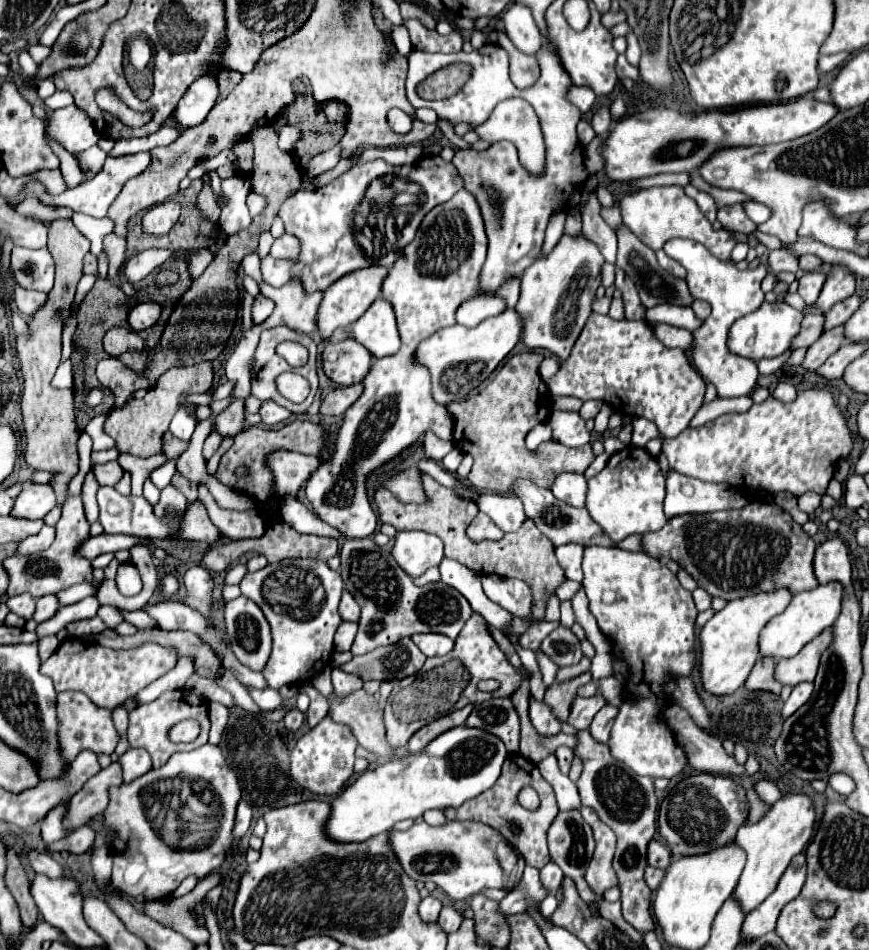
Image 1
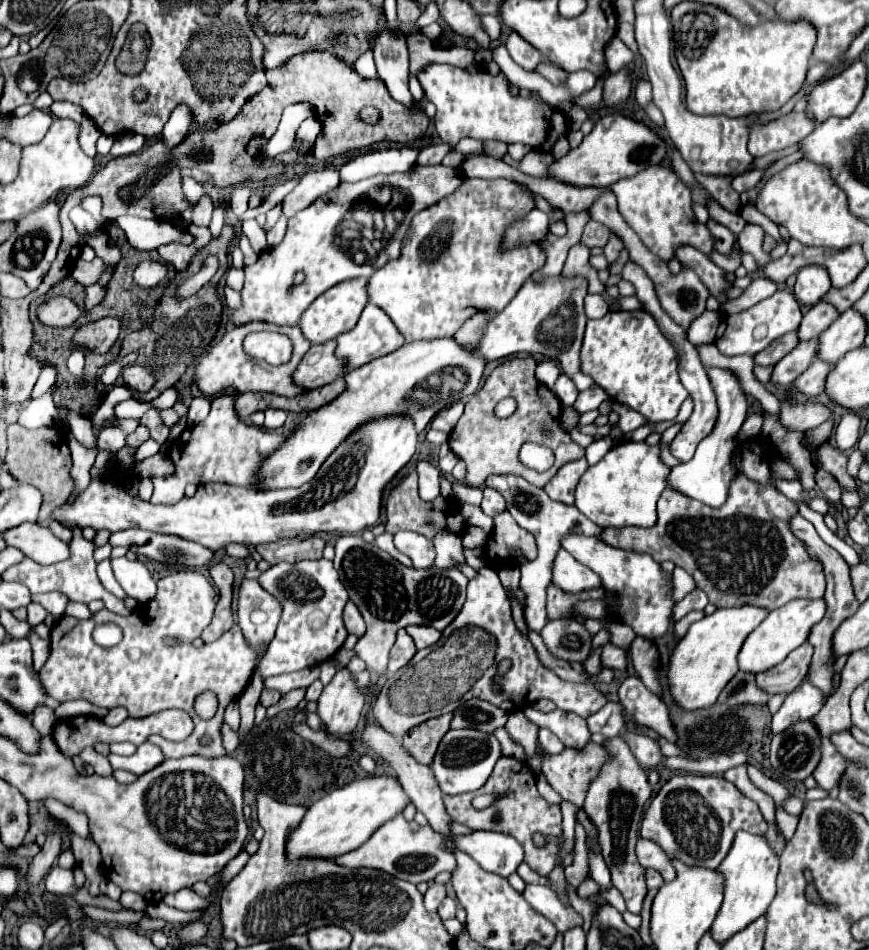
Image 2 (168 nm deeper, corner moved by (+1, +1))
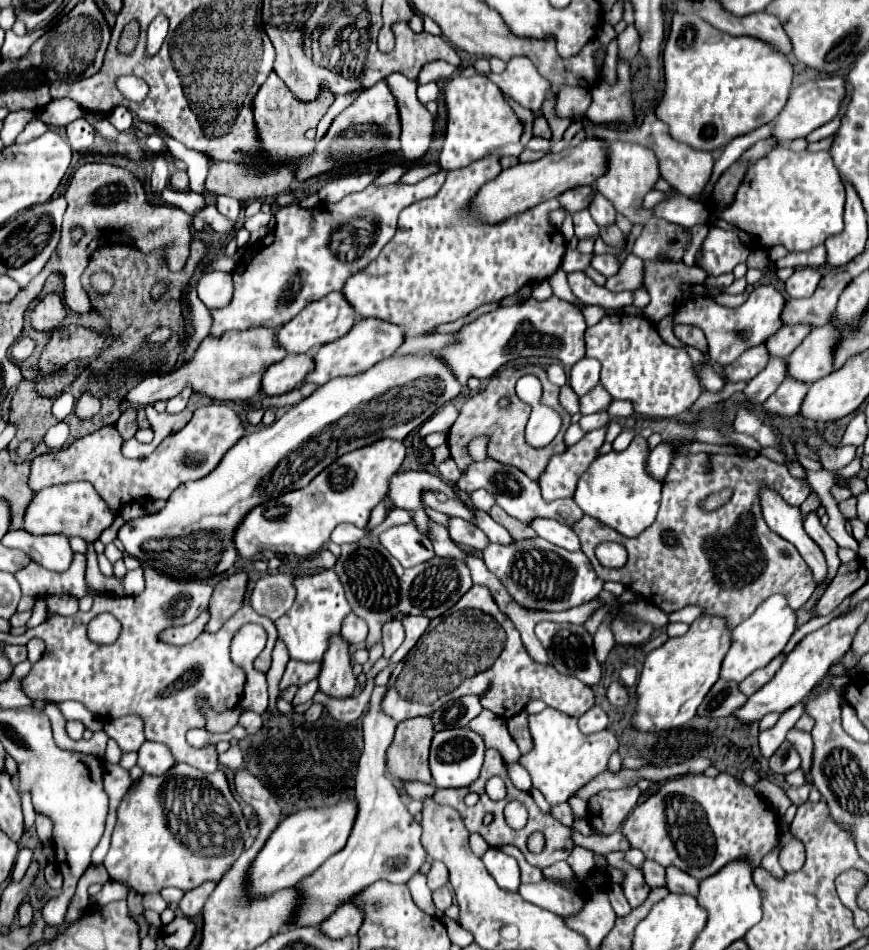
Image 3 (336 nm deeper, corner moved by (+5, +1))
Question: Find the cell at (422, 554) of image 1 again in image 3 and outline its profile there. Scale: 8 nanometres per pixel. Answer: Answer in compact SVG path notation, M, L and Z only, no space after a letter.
M402 524L388 528L386 532L380 534L380 544L404 566L412 568L416 564L428 562L434 558L432 542L424 538L416 526L412 524Z

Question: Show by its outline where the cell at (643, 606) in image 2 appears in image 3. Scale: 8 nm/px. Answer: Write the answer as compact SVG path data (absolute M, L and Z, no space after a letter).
M536 518L536 522L532 522L532 528L536 530L536 534L564 550L570 552L578 552L580 550L580 540L576 536L576 532L570 526L564 526L556 520L546 520L546 518Z

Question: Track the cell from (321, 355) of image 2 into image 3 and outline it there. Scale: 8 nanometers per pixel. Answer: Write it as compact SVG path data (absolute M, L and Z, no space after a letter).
M288 354L282 362L272 364L264 372L264 390L266 396L276 396L302 386L306 376L314 370L312 354Z

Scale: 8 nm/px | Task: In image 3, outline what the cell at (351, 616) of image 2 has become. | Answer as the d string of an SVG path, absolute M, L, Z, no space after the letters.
M348 614L342 622L342 634L344 634L344 640L348 640L350 644L364 644L364 638L368 634L368 626L362 618L358 618L356 614Z

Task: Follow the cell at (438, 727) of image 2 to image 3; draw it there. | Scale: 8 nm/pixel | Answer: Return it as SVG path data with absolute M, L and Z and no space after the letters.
M410 718L400 722L388 750L388 772L398 780L432 782L428 752L434 732L432 718Z

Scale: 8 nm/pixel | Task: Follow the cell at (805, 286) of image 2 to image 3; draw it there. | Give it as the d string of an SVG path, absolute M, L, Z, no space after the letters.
M796 268L786 280L786 292L790 298L806 298L818 288L822 274L816 268Z

